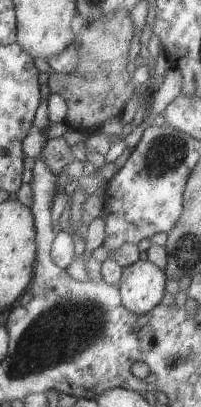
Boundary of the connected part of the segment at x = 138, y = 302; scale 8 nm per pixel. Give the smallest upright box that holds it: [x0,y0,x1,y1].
[118,259,165,314]

